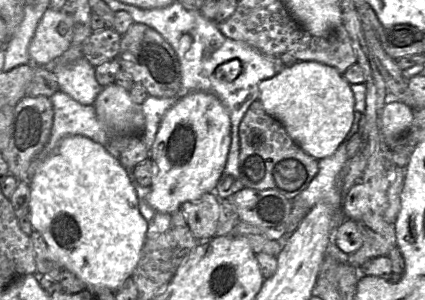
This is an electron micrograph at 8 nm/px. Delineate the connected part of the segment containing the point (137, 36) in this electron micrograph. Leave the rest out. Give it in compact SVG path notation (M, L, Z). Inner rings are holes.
M134 22L122 35L116 59L121 69L128 72L135 83L143 85L149 95L168 98L178 93L181 83L178 56L165 38L152 27Z

